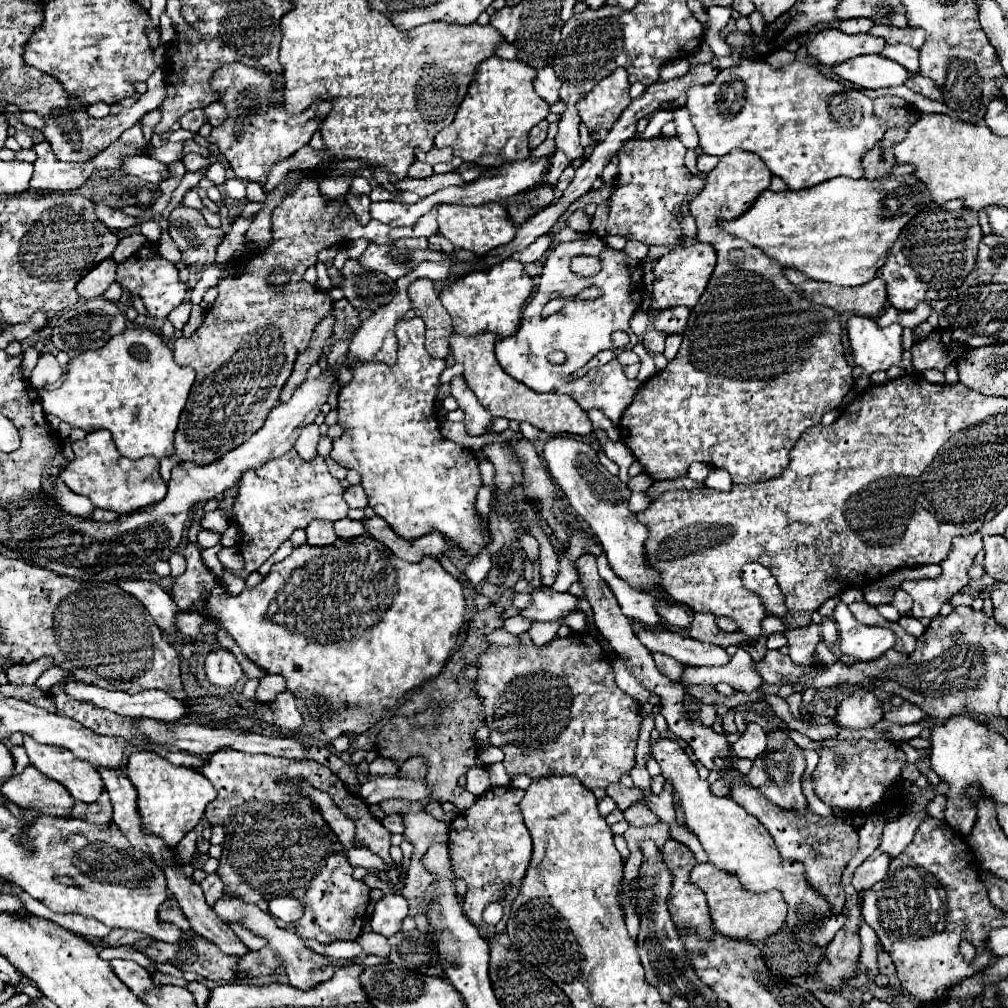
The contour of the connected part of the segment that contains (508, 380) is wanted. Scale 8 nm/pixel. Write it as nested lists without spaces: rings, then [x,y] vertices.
[[[491,332],[469,336],[469,338],[453,334],[449,340],[453,360],[465,366],[463,376],[467,380],[467,386],[475,392],[479,402],[491,412],[493,418],[529,422],[531,426],[535,426],[551,436],[557,436],[557,434],[589,436],[593,432],[593,426],[591,426],[591,420],[587,418],[587,414],[567,394],[537,394],[535,390],[531,390],[525,384],[519,384],[515,378],[507,376],[503,372],[503,368],[499,368],[499,362],[495,358],[495,352],[493,352],[495,340],[497,340],[497,336]]]

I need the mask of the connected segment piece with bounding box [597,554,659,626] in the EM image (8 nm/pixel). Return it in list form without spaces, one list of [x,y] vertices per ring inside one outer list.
[[[605,554],[597,556],[597,566],[599,566],[599,576],[607,582],[607,586],[615,594],[615,598],[617,598],[617,602],[619,602],[625,616],[629,616],[629,618],[633,618],[637,622],[649,624],[649,626],[655,626],[659,622],[659,614],[653,608],[655,600],[653,600],[653,596],[649,592],[635,590],[625,580],[615,576],[615,572],[607,564]]]

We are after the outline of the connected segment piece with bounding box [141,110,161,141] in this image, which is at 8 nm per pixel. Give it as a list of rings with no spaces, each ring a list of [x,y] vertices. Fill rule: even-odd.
[[[155,110],[155,112],[149,112],[147,116],[143,116],[141,119],[143,135],[147,140],[151,140],[154,128],[157,126],[157,122],[159,122],[159,120],[161,120],[161,114],[159,114],[159,110]]]

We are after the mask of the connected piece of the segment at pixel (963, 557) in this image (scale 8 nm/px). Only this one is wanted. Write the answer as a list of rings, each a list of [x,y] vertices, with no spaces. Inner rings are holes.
[[[983,528],[981,532],[975,532],[971,536],[957,536],[953,540],[953,548],[949,550],[946,558],[943,560],[943,574],[939,578],[921,578],[921,580],[907,580],[900,585],[902,590],[913,596],[913,618],[935,618],[939,614],[939,608],[957,592],[961,592],[963,586],[969,584],[967,578],[967,568],[973,564],[977,552],[983,548]]]

